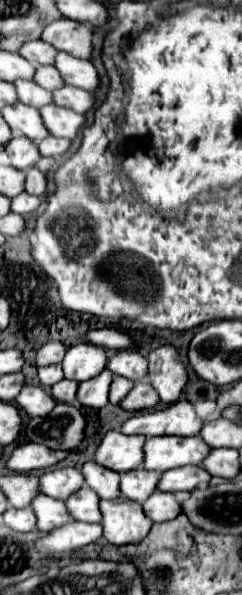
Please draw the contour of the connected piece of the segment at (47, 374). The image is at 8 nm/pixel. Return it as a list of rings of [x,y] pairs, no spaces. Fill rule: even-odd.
[[[60,364],[38,368],[38,376],[40,376],[40,382],[42,382],[42,386],[46,386],[46,388],[50,388],[50,386],[54,386],[56,382],[64,380],[64,374],[62,374],[62,366],[60,366]]]

